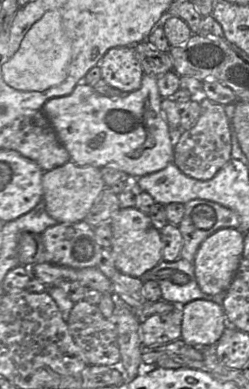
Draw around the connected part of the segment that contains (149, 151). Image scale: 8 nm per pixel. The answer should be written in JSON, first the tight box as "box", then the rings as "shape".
{"box":[41,74,173,178],"shape":[[[144,74],[140,88],[125,97],[106,98],[96,93],[92,86],[79,84],[71,94],[46,101],[41,112],[69,154],[72,163],[79,167],[90,166],[97,169],[113,167],[128,176],[140,178],[163,170],[173,161],[171,132],[161,111],[162,99],[157,78]]]}

